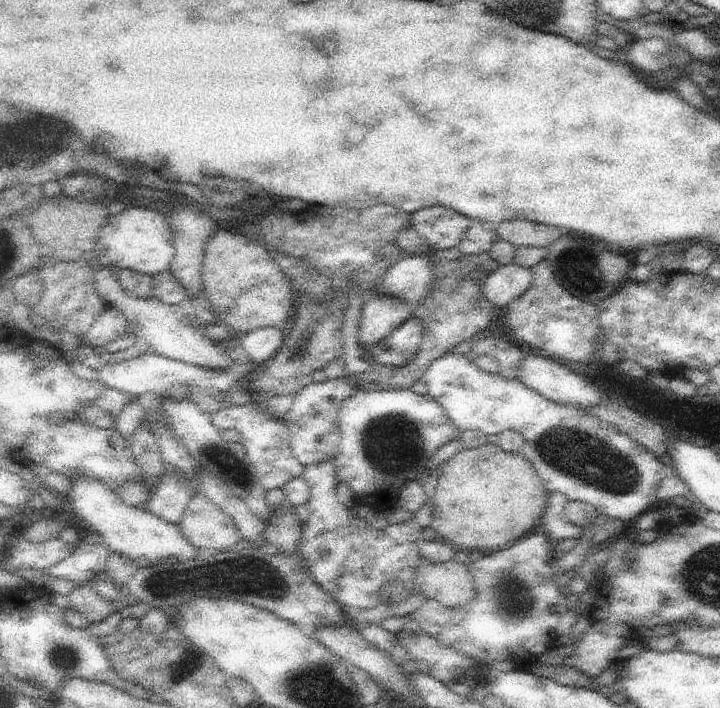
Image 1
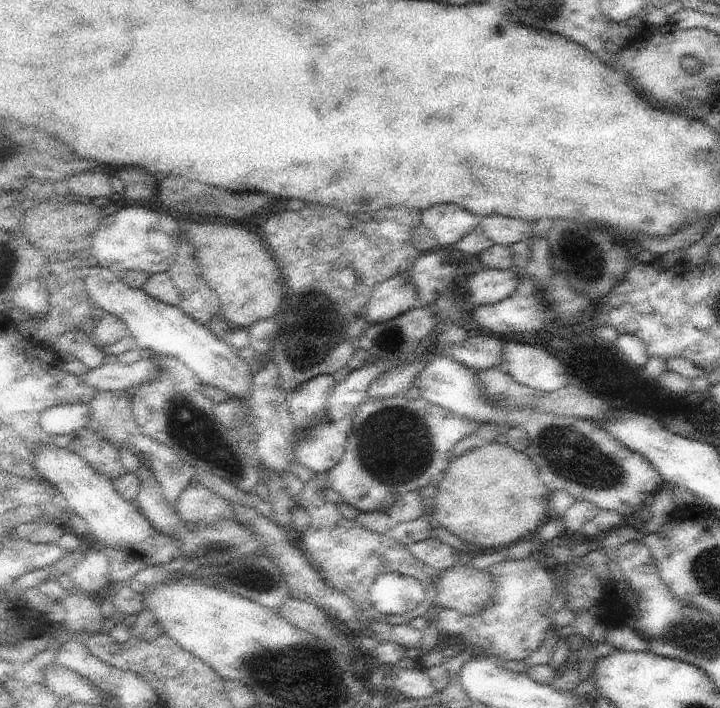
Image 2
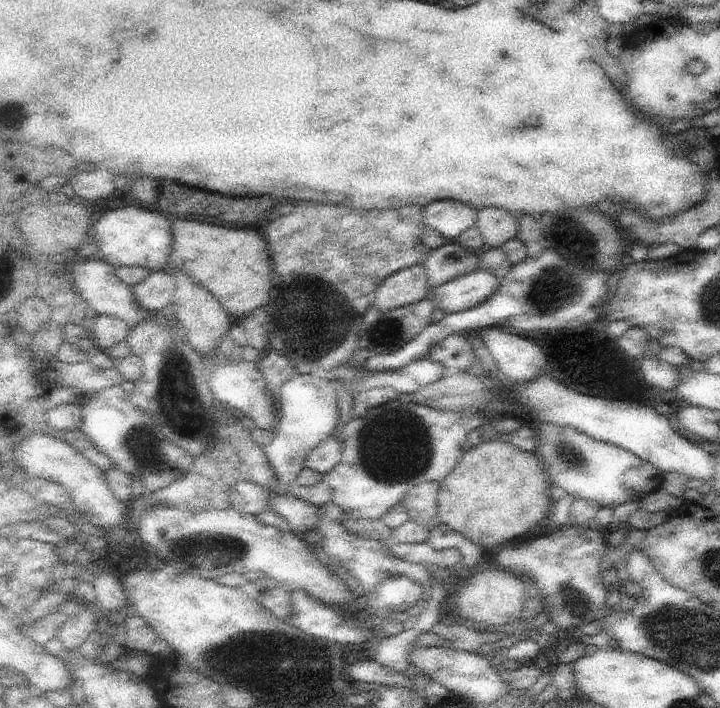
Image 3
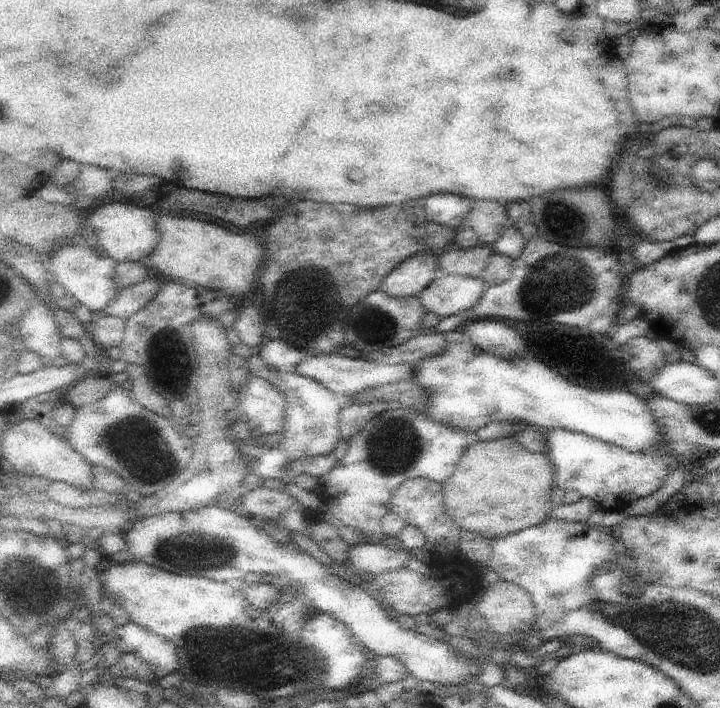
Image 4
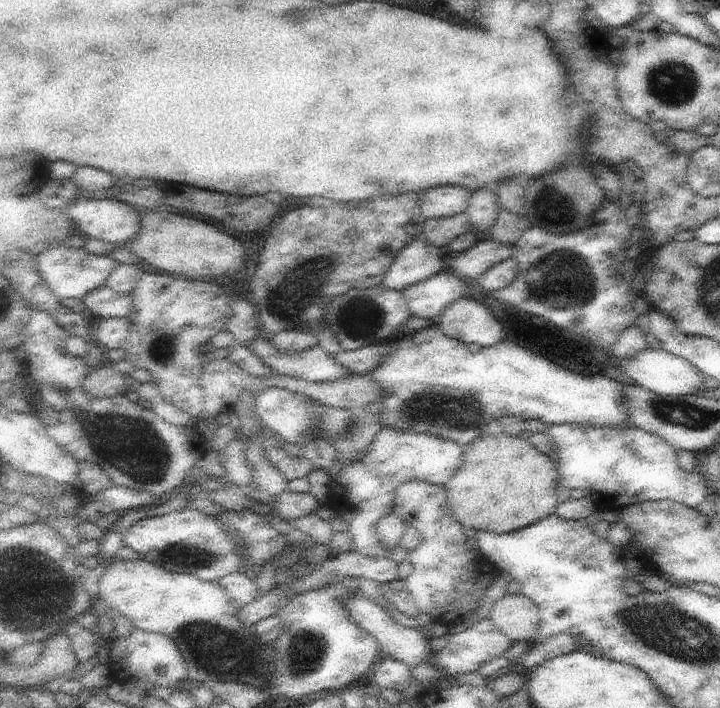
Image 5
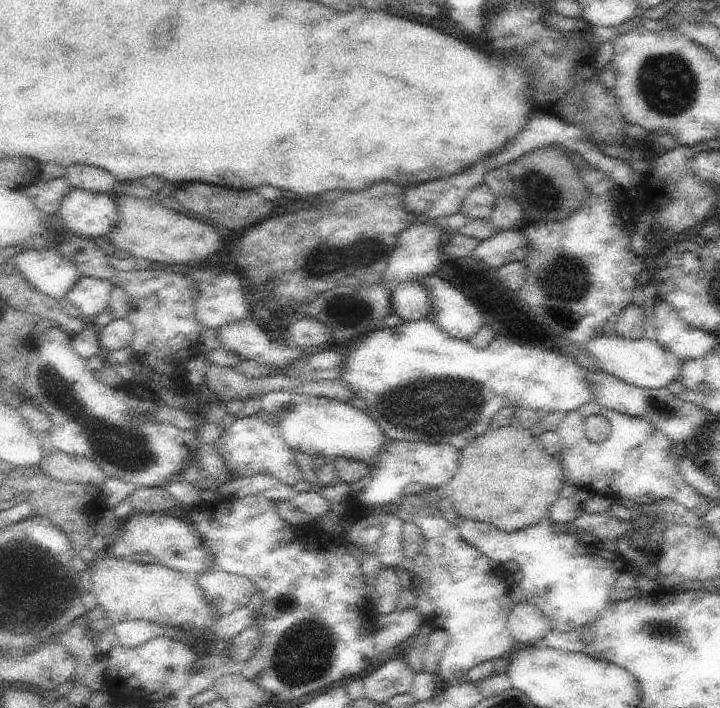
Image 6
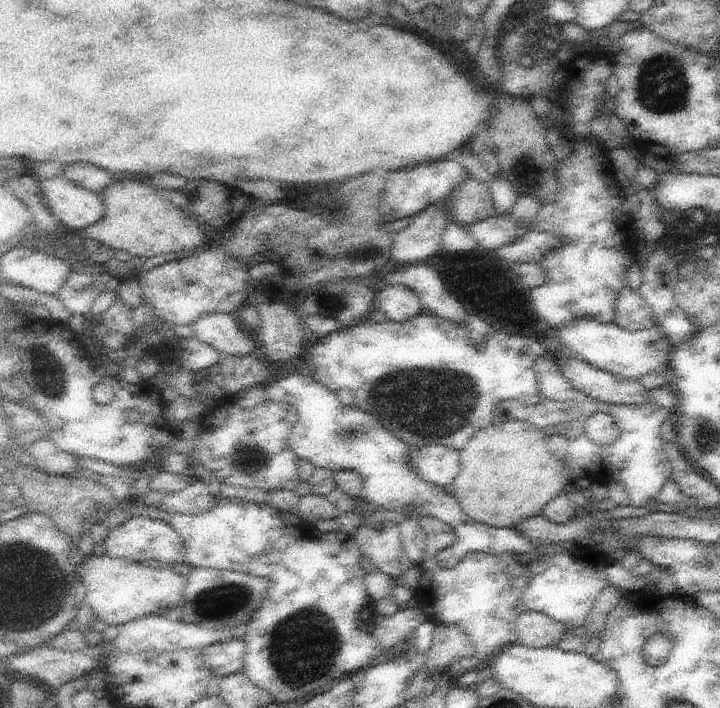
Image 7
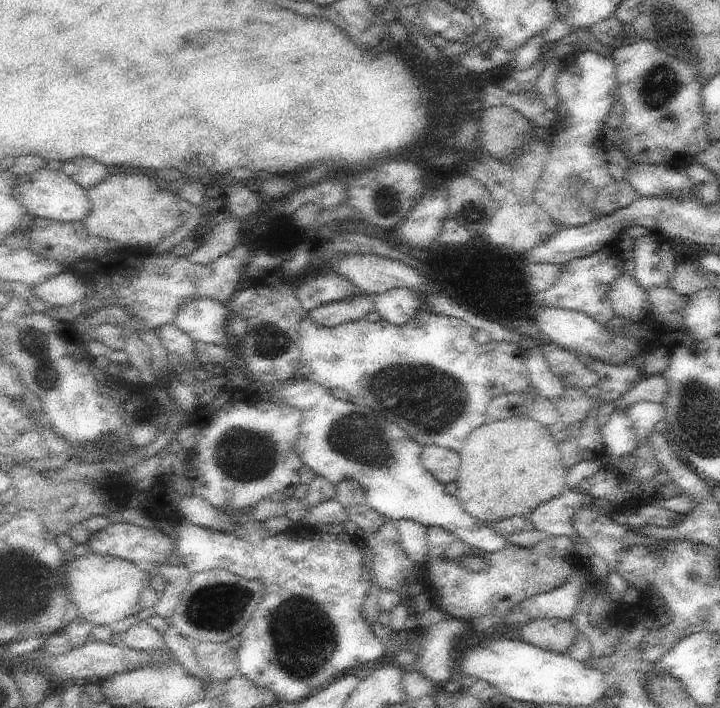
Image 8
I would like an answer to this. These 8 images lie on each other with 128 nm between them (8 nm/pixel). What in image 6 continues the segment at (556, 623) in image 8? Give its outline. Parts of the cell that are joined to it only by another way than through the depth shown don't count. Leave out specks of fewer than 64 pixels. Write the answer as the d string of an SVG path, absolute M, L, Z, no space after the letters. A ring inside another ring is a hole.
M528 601L515 604L507 620L508 628L518 642L518 647L534 645L554 630L552 621Z

